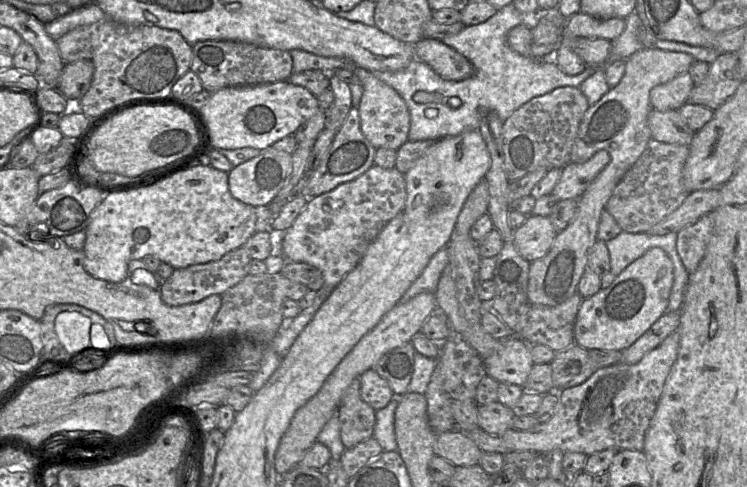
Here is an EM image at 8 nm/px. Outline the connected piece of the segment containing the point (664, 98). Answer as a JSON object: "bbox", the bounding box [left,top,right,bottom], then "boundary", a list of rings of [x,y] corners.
{"bbox":[649,72,694,110],"boundary":[[[684,72],[674,79],[654,87],[649,95],[652,110],[678,110],[688,102],[690,92],[694,86],[690,74]]]}

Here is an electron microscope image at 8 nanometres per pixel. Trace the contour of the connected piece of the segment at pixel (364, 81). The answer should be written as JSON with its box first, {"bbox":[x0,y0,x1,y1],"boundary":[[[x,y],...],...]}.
{"bbox":[354,67,410,150],"boundary":[[[356,67],[354,75],[363,86],[363,95],[358,108],[362,133],[376,149],[398,150],[408,141],[410,130],[410,113],[404,99],[395,89],[366,69]]]}

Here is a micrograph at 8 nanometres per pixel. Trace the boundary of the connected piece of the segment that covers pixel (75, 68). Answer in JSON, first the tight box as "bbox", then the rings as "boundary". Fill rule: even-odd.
{"bbox":[56,59,94,99],"boundary":[[[91,59],[65,64],[56,89],[66,99],[81,99],[89,90],[94,73]]]}

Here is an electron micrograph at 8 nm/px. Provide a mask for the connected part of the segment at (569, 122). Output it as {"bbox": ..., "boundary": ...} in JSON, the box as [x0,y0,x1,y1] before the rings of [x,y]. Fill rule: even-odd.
{"bbox":[504,86,590,182],"boundary":[[[564,86],[532,98],[504,122],[504,165],[510,182],[539,168],[562,169],[571,162],[571,152],[581,120],[590,107],[579,87]]]}

